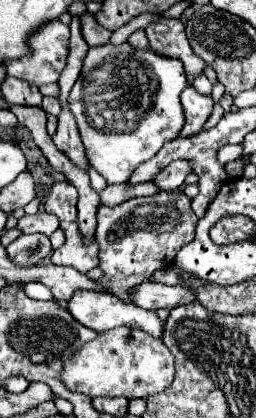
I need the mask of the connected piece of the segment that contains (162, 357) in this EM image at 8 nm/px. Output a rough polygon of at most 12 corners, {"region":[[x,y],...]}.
{"region":[[113,328],[63,362],[85,396],[149,398],[175,374],[169,348]]}

